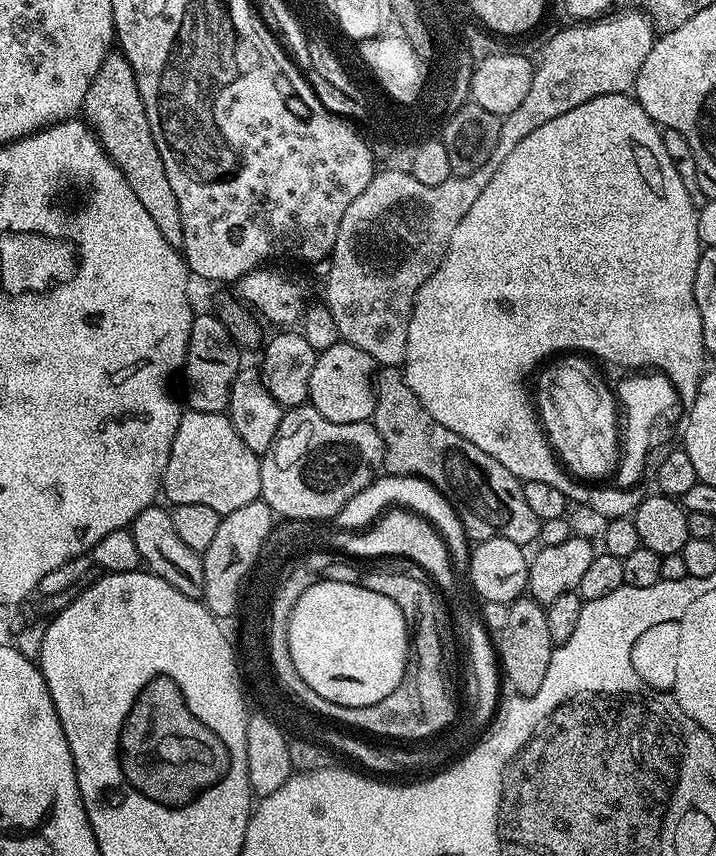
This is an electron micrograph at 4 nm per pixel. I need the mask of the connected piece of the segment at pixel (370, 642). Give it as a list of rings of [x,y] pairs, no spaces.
[[[351,582],[347,588],[344,584],[320,584],[320,588],[307,592],[305,598],[299,599],[296,607],[296,617],[290,622],[290,652],[296,656],[296,665],[299,672],[304,672],[308,685],[318,694],[331,698],[332,702],[339,702],[341,706],[370,706],[371,704],[384,704],[389,694],[398,686],[403,678],[405,669],[409,665],[410,640],[408,644],[409,621],[405,619],[402,610],[388,597],[384,597],[374,590],[366,590],[359,582]]]

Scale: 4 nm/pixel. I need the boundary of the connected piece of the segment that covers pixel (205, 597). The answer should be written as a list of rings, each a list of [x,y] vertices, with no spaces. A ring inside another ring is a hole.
[[[263,498],[246,502],[246,506],[220,517],[218,531],[214,534],[210,546],[206,546],[202,554],[204,564],[202,602],[213,616],[225,618],[224,616],[232,616],[237,611],[242,589],[273,527],[272,507]]]

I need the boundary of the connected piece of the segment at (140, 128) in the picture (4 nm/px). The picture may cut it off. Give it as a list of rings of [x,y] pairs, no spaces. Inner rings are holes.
[[[109,54],[104,59],[94,82],[90,84],[90,90],[86,90],[82,112],[109,158],[120,167],[126,182],[130,182],[130,188],[134,194],[138,194],[138,200],[142,206],[146,206],[150,218],[154,218],[154,226],[162,230],[162,238],[166,238],[170,247],[183,249],[182,214],[178,210],[178,198],[174,198],[170,178],[166,178],[166,166],[162,166],[162,154],[158,154],[158,146],[152,137],[146,106],[142,106],[142,98],[138,94],[138,82],[130,62],[123,54]]]

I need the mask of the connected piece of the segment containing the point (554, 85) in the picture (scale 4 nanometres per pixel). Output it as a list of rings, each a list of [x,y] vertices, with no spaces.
[[[620,12],[617,16],[611,16],[579,26],[561,27],[556,36],[545,43],[538,56],[540,61],[535,61],[526,98],[512,113],[501,119],[494,154],[490,154],[481,168],[468,176],[452,176],[446,182],[438,182],[438,186],[422,186],[422,182],[418,182],[418,178],[414,178],[408,170],[380,170],[372,177],[370,186],[366,186],[366,190],[362,190],[362,194],[350,202],[346,215],[342,217],[342,226],[338,226],[338,238],[330,257],[332,265],[328,268],[328,285],[324,288],[324,296],[328,299],[326,309],[343,343],[366,350],[377,365],[403,365],[416,291],[436,273],[444,261],[450,238],[454,238],[454,230],[458,230],[462,218],[470,214],[470,206],[478,202],[478,194],[486,190],[486,182],[494,178],[498,166],[506,162],[514,146],[518,146],[518,142],[522,142],[522,138],[527,138],[533,130],[538,130],[538,126],[550,122],[550,118],[558,118],[558,114],[566,114],[566,110],[574,110],[574,106],[582,106],[582,102],[590,102],[590,98],[598,98],[602,94],[627,93],[635,85],[638,70],[642,70],[642,62],[646,62],[646,54],[650,54],[652,49],[652,24],[640,12]]]

